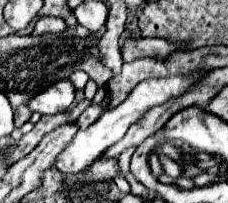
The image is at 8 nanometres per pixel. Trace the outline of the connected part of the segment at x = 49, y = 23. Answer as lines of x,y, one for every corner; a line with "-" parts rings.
40,17
36,21
36,27
34,27
34,33
40,35
40,33
60,33
66,29
66,23
58,17

